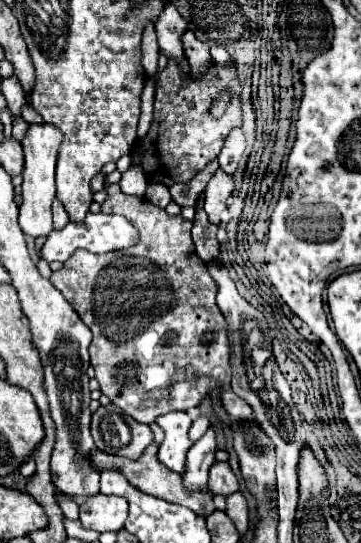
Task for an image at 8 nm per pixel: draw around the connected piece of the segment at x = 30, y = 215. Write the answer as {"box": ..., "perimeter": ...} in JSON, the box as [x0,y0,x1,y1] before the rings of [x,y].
{"box":[18,124,62,236],"perimeter":[[[32,124],[30,130],[26,132],[26,138],[22,140],[24,148],[24,182],[22,182],[22,206],[20,206],[20,216],[18,224],[24,234],[28,236],[48,236],[52,232],[52,200],[56,196],[56,186],[54,186],[54,172],[56,172],[56,158],[58,158],[58,148],[62,144],[62,132],[52,126],[52,124]]]}

